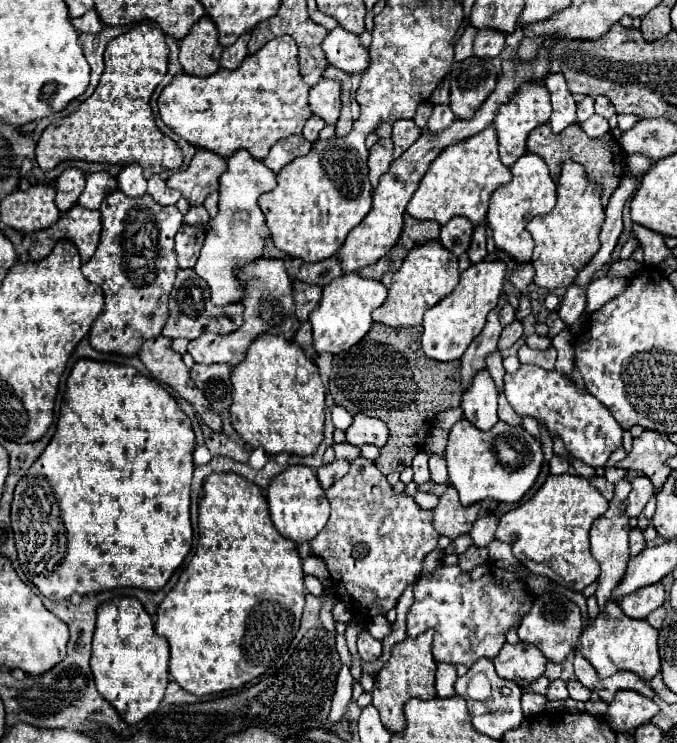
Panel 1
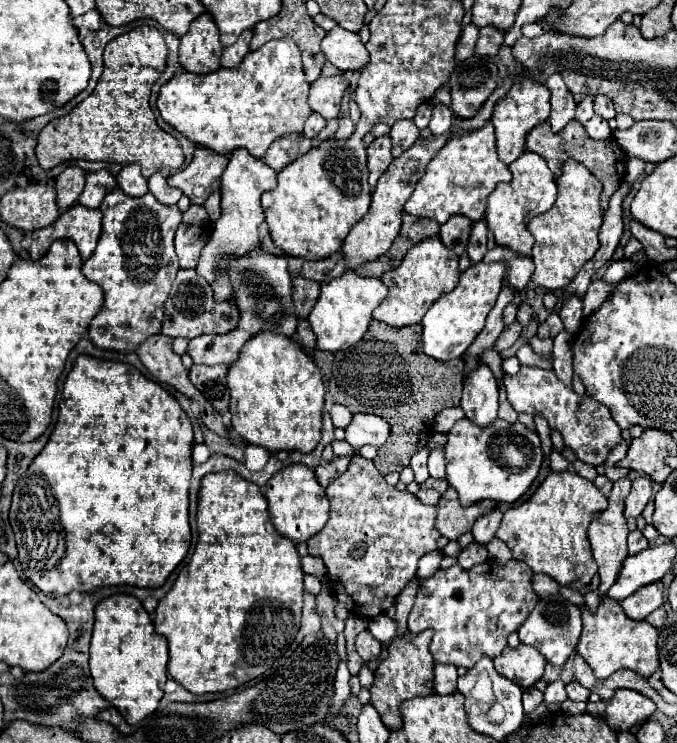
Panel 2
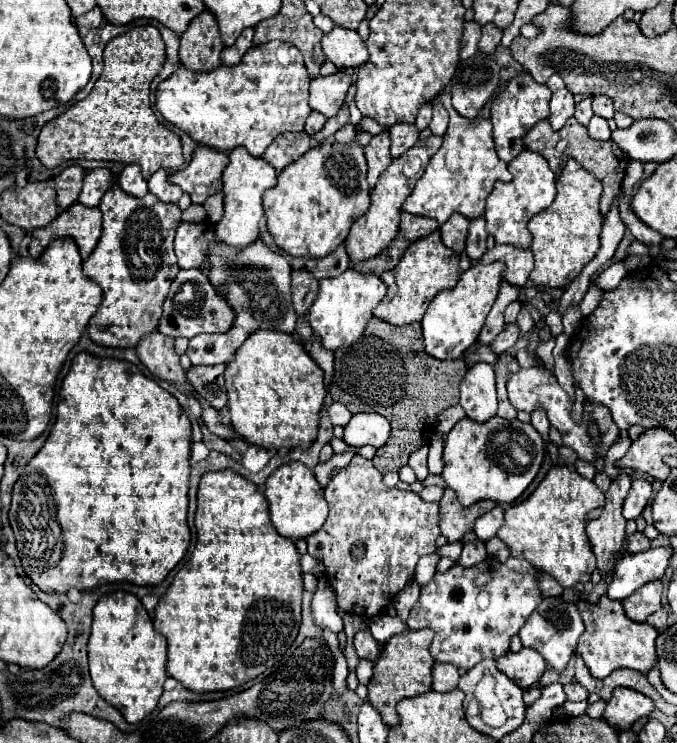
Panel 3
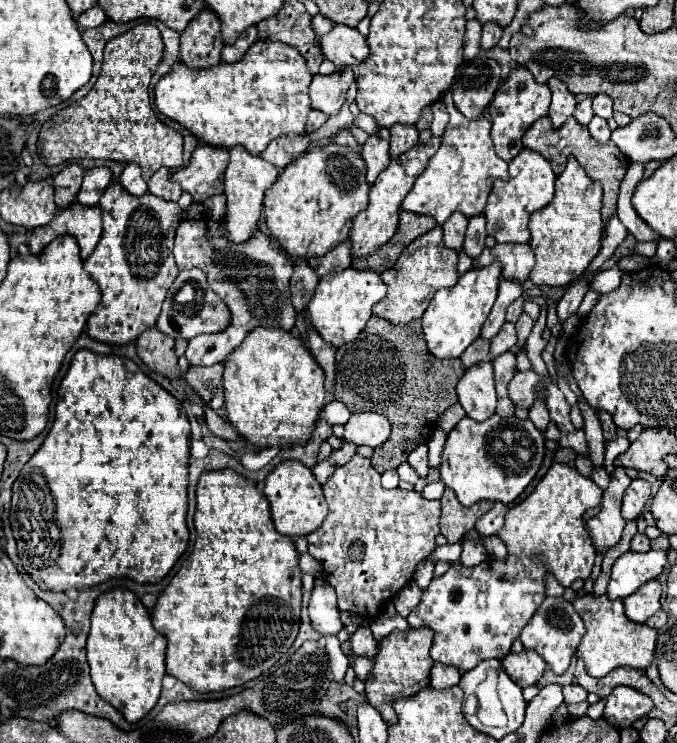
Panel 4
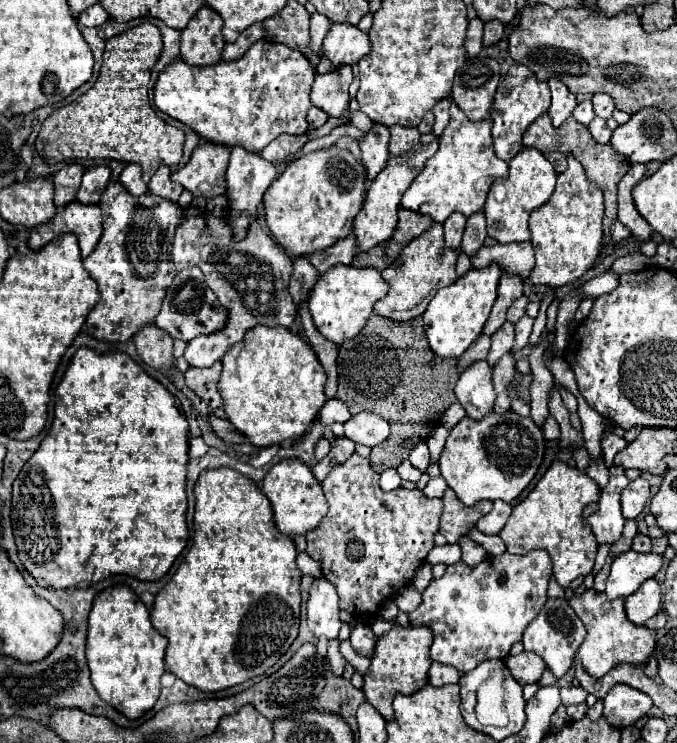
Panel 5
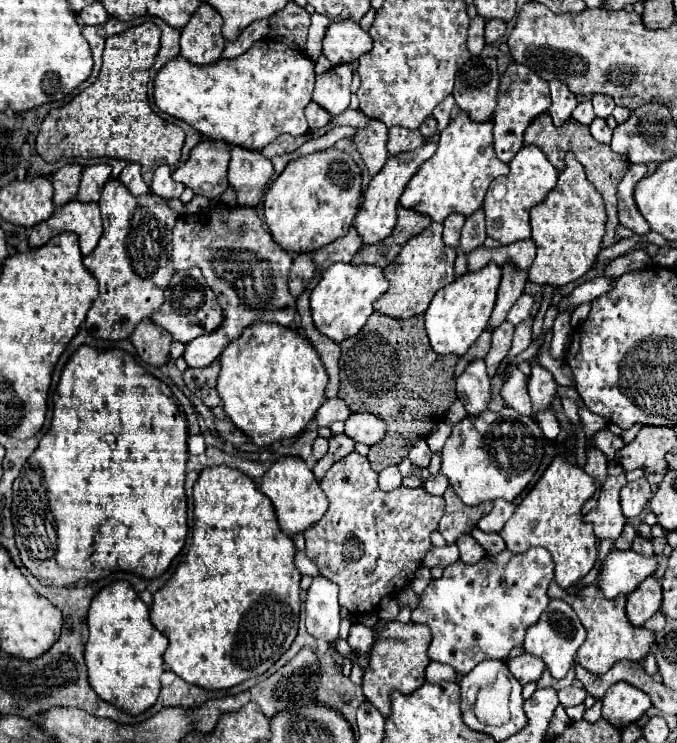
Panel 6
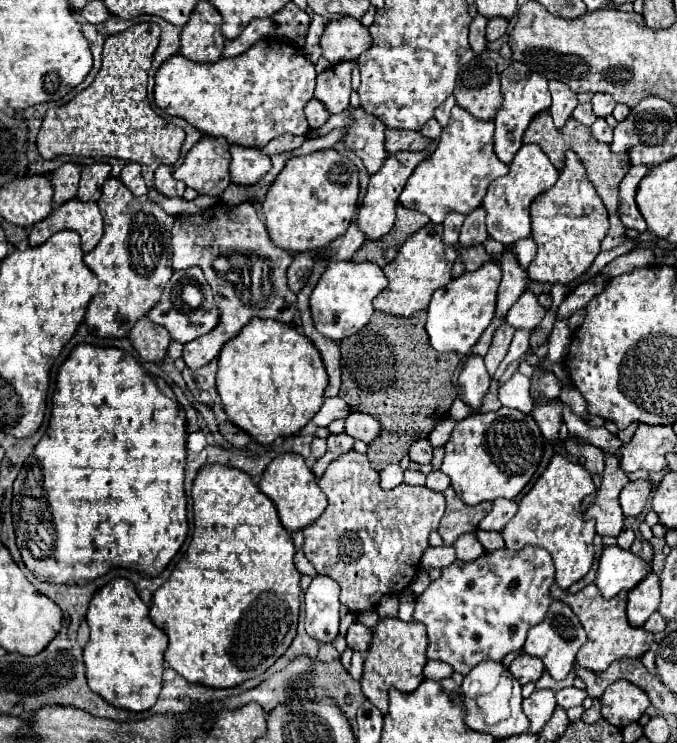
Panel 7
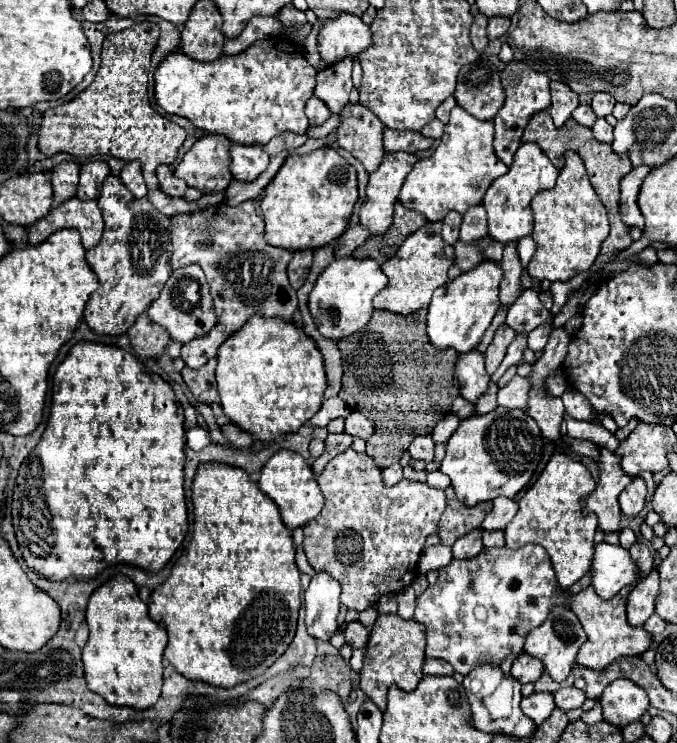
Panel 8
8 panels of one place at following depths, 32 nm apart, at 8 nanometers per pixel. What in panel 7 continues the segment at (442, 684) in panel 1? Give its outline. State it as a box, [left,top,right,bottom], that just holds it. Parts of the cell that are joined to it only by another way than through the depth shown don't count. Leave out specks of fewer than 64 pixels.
[424,660,454,678]

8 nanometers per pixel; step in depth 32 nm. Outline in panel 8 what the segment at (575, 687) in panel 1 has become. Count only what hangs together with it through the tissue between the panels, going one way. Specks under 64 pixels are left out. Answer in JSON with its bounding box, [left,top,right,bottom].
[552,688,586,712]

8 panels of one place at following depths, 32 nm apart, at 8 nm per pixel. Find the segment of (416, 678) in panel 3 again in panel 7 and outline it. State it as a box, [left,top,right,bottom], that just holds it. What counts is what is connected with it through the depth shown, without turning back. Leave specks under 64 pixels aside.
[362,618,426,712]

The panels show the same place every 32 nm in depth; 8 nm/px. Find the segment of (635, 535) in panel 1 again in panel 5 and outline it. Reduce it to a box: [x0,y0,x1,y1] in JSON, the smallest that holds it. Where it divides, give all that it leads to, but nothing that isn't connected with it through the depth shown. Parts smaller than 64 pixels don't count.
[632,534,652,554]

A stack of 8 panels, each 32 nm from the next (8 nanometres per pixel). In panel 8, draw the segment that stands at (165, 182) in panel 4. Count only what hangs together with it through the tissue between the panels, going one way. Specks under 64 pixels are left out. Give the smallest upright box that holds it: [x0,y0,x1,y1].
[156,166,188,196]

